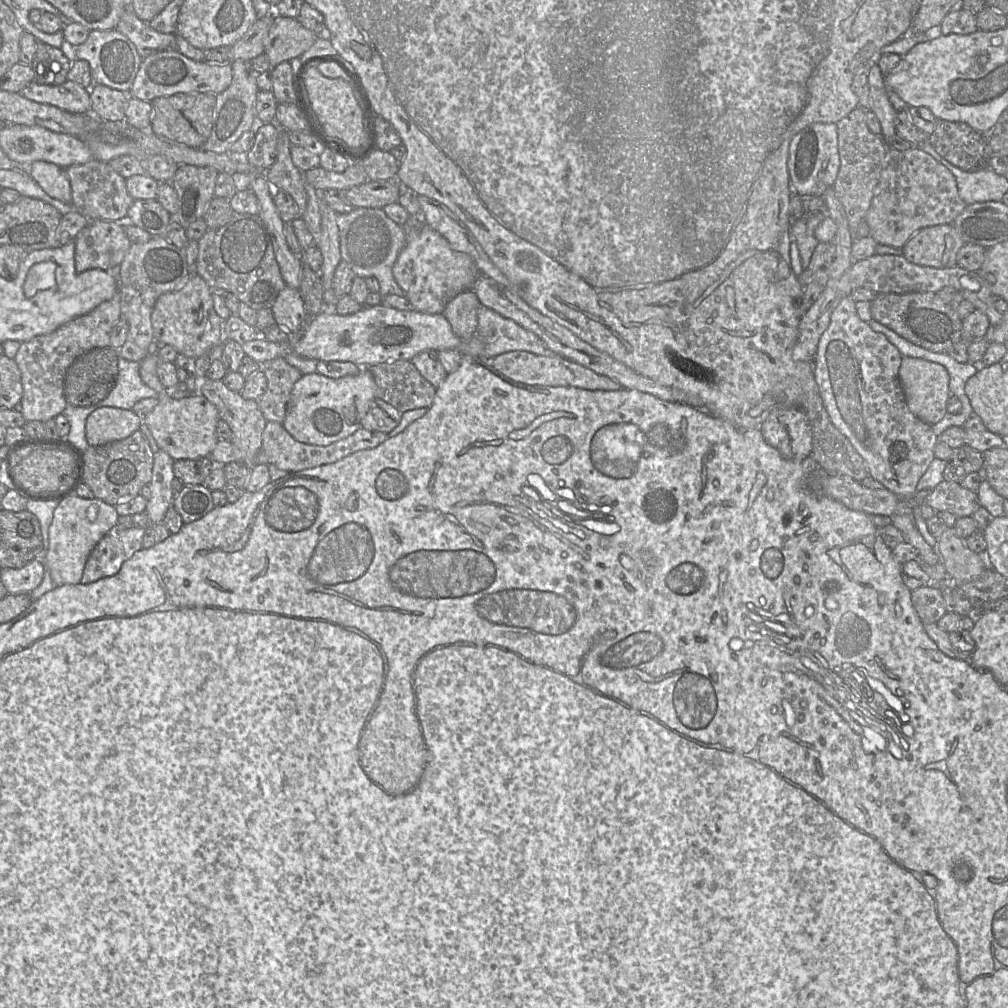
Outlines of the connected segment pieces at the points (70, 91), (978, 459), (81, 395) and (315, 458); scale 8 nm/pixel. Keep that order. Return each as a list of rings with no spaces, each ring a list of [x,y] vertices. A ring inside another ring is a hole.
[[[66,80],[60,85],[44,85],[31,82],[21,95],[29,100],[50,104],[75,114],[90,114],[89,90],[80,84]]]
[[[964,444],[953,449],[953,454],[947,460],[943,477],[945,481],[958,482],[971,472],[977,472],[983,467],[983,453]]]
[[[95,348],[79,356],[68,368],[64,396],[68,404],[89,407],[105,399],[118,379],[118,350]]]
[[[268,421],[262,433],[262,448],[268,456],[270,464],[287,472],[297,472],[325,464],[332,464],[355,452],[376,448],[389,438],[391,438],[389,432],[369,431],[360,428],[345,438],[329,445],[319,446],[299,442],[287,432],[283,424]]]

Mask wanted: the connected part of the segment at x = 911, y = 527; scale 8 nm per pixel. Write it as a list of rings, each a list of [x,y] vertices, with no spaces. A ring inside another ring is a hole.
[[[850,296],[844,297],[831,314],[830,324],[817,345],[813,362],[814,378],[823,405],[833,425],[850,441],[865,461],[869,475],[900,499],[897,510],[890,516],[891,524],[900,530],[904,542],[918,550],[918,560],[924,565],[935,565],[941,561],[937,550],[931,547],[918,531],[914,521],[914,495],[919,479],[935,458],[934,449],[938,442],[932,425],[923,422],[909,409],[901,387],[899,369],[902,354],[882,333],[875,332],[861,320]]]

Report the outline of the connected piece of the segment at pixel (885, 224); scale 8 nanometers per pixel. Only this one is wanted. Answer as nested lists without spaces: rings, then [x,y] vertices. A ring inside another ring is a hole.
[[[888,148],[879,184],[865,222],[878,244],[902,249],[919,229],[951,224],[965,209],[952,172],[921,148],[898,151]]]

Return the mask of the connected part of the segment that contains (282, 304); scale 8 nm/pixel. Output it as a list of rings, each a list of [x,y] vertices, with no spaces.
[[[286,286],[271,308],[276,323],[288,333],[295,333],[307,323],[307,314],[298,289]]]

